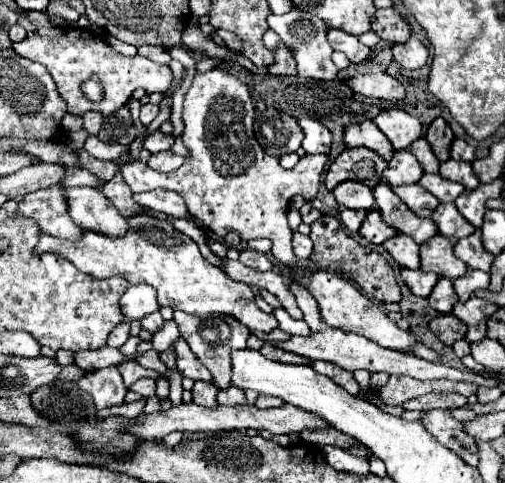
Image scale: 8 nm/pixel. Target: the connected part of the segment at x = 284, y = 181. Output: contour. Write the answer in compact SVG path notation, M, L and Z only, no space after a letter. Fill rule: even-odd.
M209 70L205 74L195 74L193 86L185 94L185 104L183 104L183 122L185 122L185 132L183 132L183 142L191 152L191 158L185 160L185 164L173 172L157 172L149 168L147 164L139 164L139 160L129 162L121 168L121 174L129 188L133 192L149 192L149 190L177 190L185 202L189 212L193 212L195 218L203 220L203 224L217 236L227 236L229 232L237 232L241 240L253 240L253 238L269 238L273 242L273 256L283 262L285 266L293 266L299 274L303 272L301 266L295 264L295 254L291 250L291 228L287 221L289 200L295 194L305 196L307 201L313 200L319 191L321 184L321 174L329 162L327 156L321 154L305 154L293 170L285 170L279 164L279 158L269 156L257 142L253 134L253 102L249 96L249 90L245 84L241 84L235 76L227 74L225 70Z

